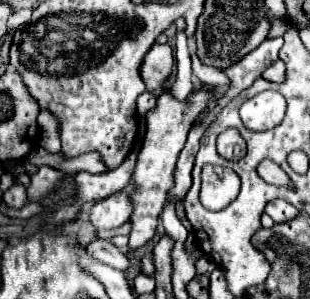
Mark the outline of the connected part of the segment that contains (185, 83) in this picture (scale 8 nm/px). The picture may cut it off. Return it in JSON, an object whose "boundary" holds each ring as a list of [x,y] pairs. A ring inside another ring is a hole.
{"boundary":[[[185,30],[177,32],[177,48],[175,48],[175,58],[177,58],[177,80],[171,86],[171,92],[175,98],[183,98],[193,90],[193,74],[191,74],[191,56],[187,50],[187,36]]]}

